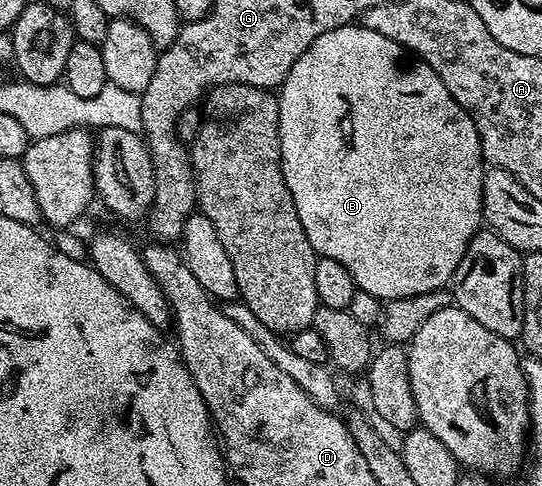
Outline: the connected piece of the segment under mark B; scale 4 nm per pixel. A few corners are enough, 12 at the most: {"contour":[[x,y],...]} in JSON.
{"contour":[[360,23],[279,86],[317,256],[388,303],[482,228],[479,131]]}

